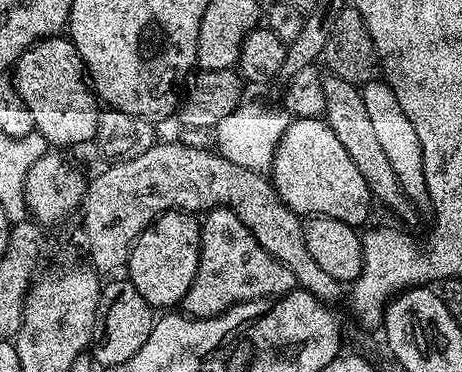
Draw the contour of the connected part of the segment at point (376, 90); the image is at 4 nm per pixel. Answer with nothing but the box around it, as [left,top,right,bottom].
[360,77,428,204]

